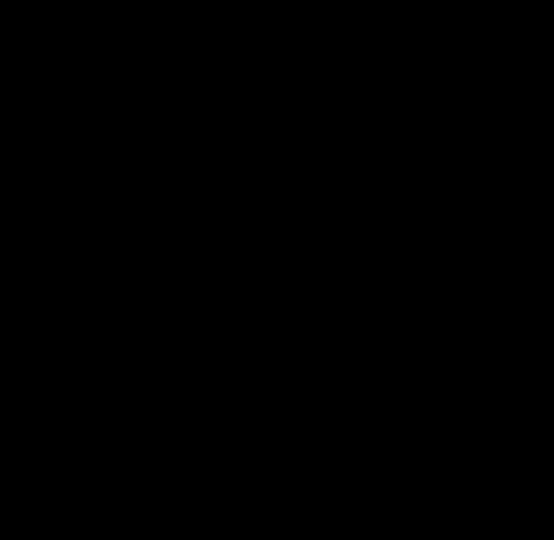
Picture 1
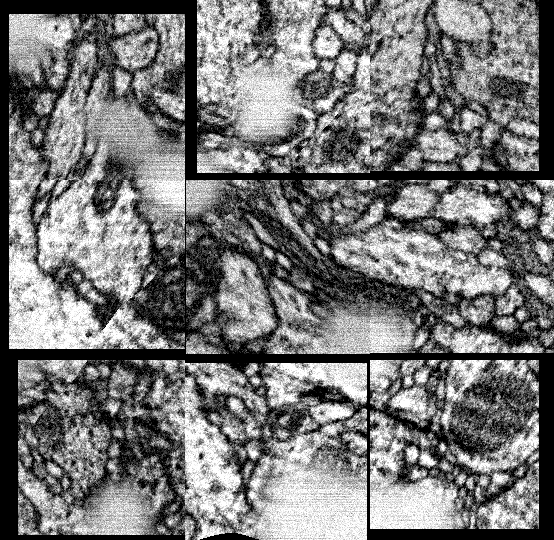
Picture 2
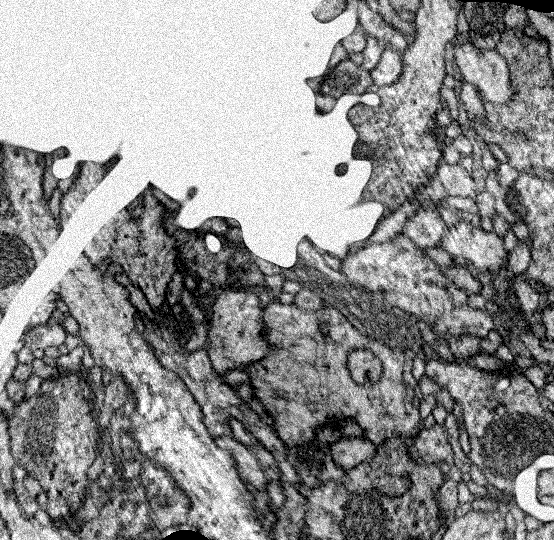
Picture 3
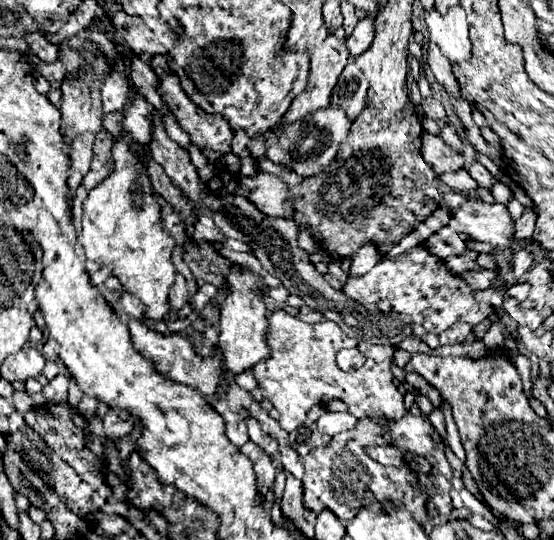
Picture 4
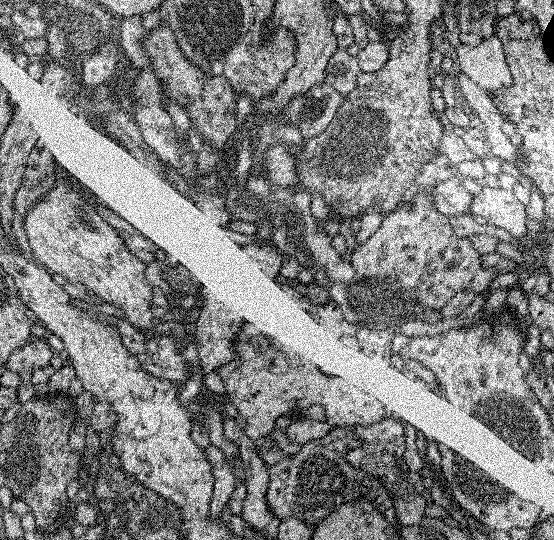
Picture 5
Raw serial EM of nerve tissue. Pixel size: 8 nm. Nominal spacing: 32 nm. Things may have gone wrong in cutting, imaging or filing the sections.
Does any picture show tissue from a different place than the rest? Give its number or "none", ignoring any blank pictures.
none

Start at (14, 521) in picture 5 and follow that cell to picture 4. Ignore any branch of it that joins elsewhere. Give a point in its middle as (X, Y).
(31, 533)

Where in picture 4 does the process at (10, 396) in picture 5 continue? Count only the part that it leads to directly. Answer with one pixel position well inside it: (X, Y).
(5, 407)

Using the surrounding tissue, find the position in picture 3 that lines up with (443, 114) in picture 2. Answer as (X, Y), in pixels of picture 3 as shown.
(462, 151)

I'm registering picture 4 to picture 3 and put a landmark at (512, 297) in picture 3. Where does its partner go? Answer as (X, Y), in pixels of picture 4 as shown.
(506, 261)

